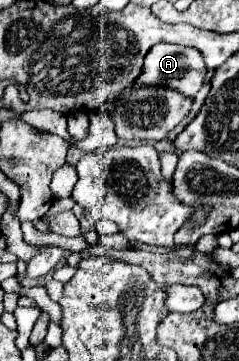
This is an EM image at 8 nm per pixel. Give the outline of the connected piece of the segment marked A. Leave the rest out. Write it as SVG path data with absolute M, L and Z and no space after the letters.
M156 44L152 46L152 50L148 50L146 58L144 58L144 66L142 66L142 72L140 72L140 78L136 78L136 82L128 84L124 90L112 94L104 108L106 110L112 110L120 96L132 92L132 90L140 90L144 86L164 86L164 88L170 88L170 90L176 90L188 98L194 98L198 94L198 90L202 88L204 84L204 76L206 76L206 66L204 66L204 58L202 54L196 50L196 48L190 48L190 46L180 46L180 44Z

